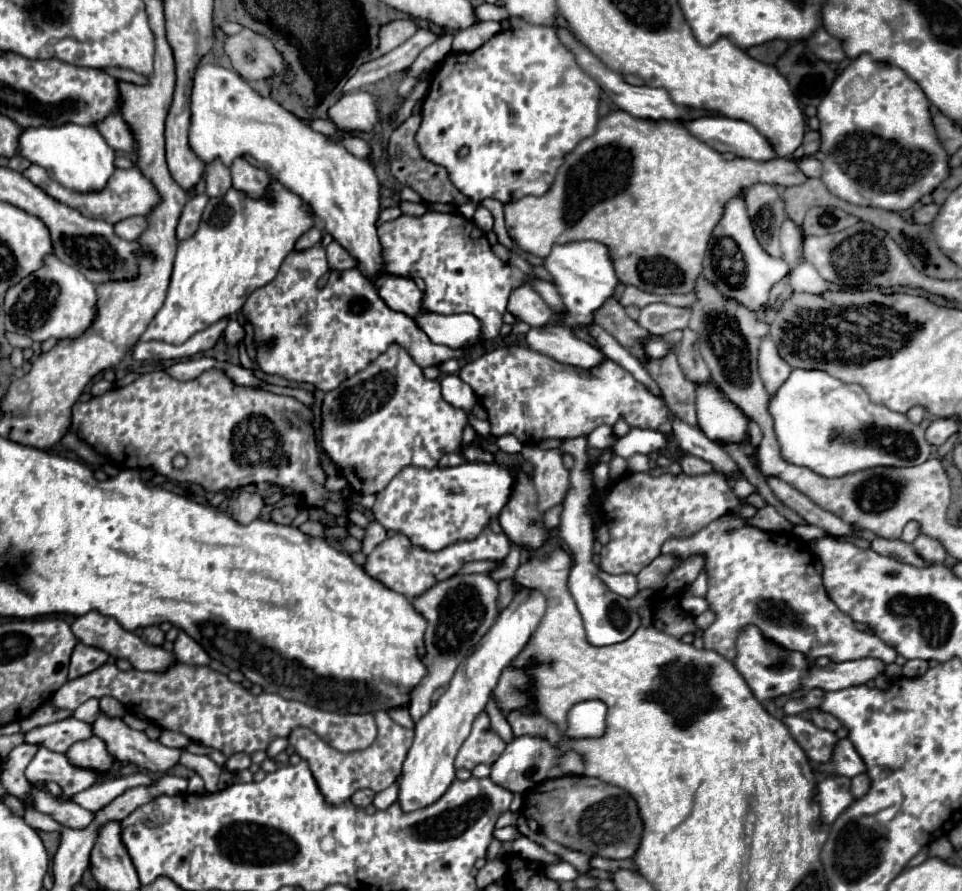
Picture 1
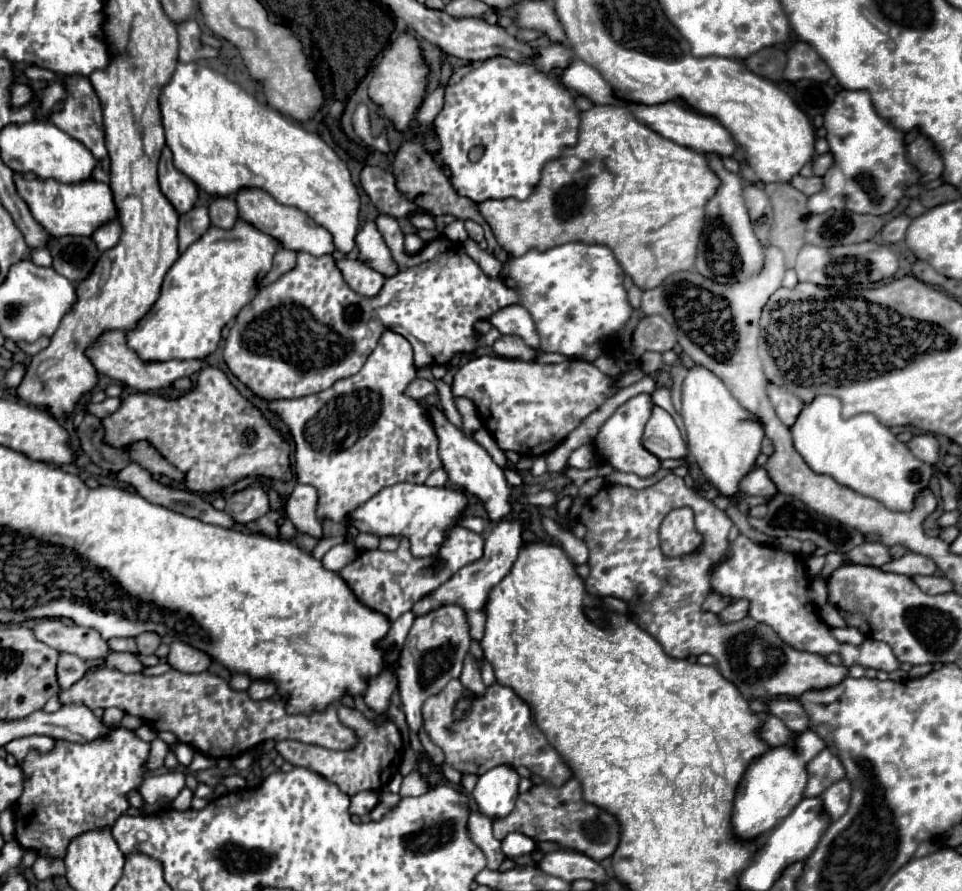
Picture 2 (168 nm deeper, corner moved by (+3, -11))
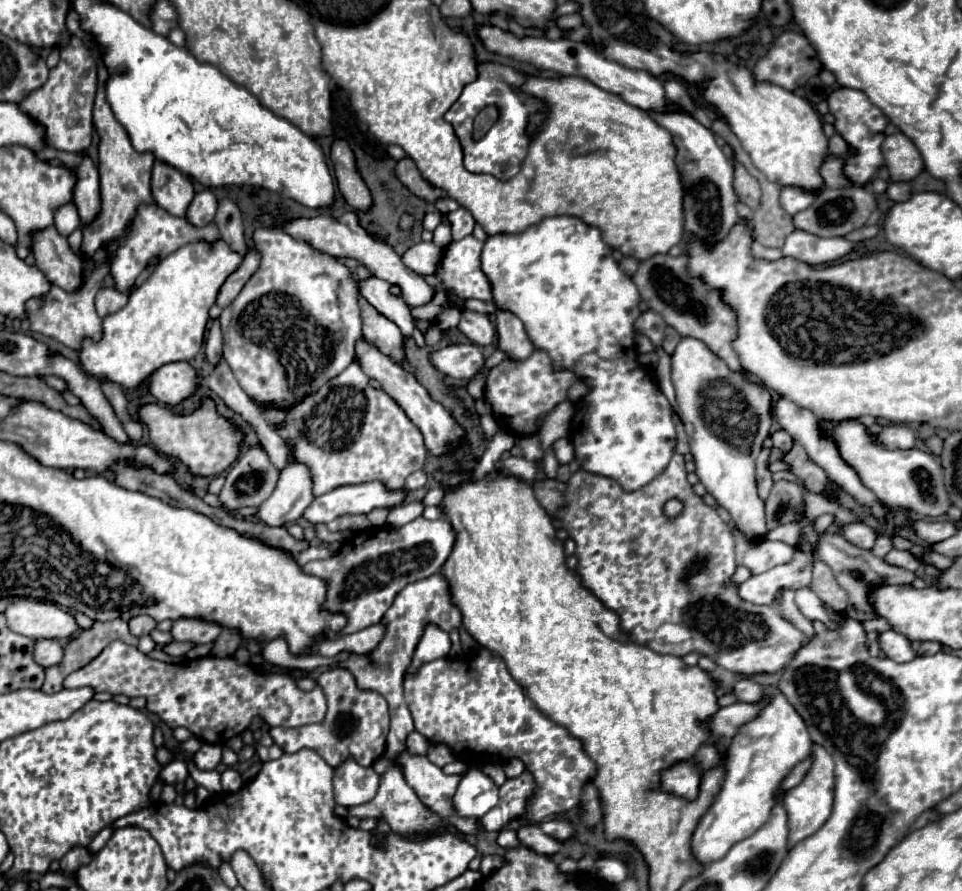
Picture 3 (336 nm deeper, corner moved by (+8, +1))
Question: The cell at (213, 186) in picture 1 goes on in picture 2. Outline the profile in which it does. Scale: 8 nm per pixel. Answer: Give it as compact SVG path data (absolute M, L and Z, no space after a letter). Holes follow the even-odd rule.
M216 197L210 207L210 221L222 229L230 229L234 225L234 221L238 219L238 211L236 211L236 201L232 197Z

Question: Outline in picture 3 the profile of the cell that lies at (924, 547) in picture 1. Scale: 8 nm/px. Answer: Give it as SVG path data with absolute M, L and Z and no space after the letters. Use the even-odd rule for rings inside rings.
M891 549L885 557L883 557L889 565L897 565L897 567L903 567L907 571L917 571L921 567L921 563L909 553L909 551L899 551L899 549Z

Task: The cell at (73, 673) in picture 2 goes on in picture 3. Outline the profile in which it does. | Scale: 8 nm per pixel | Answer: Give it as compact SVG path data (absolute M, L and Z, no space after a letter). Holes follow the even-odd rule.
M37 639L33 647L33 659L45 669L57 665L63 659L63 645L59 645L55 639Z

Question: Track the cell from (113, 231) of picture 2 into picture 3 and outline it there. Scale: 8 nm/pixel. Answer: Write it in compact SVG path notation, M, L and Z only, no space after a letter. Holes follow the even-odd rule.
M85 155L79 165L73 167L73 173L77 177L77 185L73 187L73 203L79 209L81 223L91 223L101 209L101 197L99 197L99 175L95 163Z

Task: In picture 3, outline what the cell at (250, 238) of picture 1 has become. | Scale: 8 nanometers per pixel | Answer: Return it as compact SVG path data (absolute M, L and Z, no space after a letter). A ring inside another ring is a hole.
M225 241L215 243L189 243L175 253L167 255L151 273L151 277L133 293L123 309L113 315L103 317L103 335L101 341L85 339L79 349L79 365L91 377L97 377L101 383L109 381L119 385L125 393L133 393L143 385L161 365L175 361L191 361L203 345L203 333L209 321L209 307L215 303L217 291L241 263L241 255L233 253Z

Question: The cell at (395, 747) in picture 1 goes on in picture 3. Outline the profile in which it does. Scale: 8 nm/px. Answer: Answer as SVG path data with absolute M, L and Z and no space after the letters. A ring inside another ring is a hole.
M331 669L317 677L317 685L327 697L327 713L321 723L303 727L273 727L269 733L273 741L285 751L295 753L303 747L315 749L331 767L337 767L347 757L353 757L359 765L371 767L377 757L385 751L385 737L389 731L389 709L387 701L373 691L359 689L355 677L347 669Z

